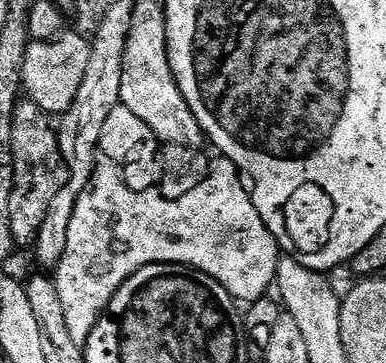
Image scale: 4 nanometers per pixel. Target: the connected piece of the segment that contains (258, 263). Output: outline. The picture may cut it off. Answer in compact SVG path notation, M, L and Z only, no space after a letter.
M98 147L95 149L90 162L93 168L91 178L78 197L71 216L67 237L72 237L72 241L66 239L66 251L54 271L58 299L62 299L62 307L66 311L66 331L70 331L74 343L81 347L87 343L114 294L133 273L147 265L187 265L189 269L210 275L222 283L229 295L240 303L261 300L267 294L264 292L273 288L282 250L272 238L266 223L262 223L240 170L231 161L220 159L217 162L209 168L207 179L187 197L169 198L158 187L134 191L125 165L106 151Z

